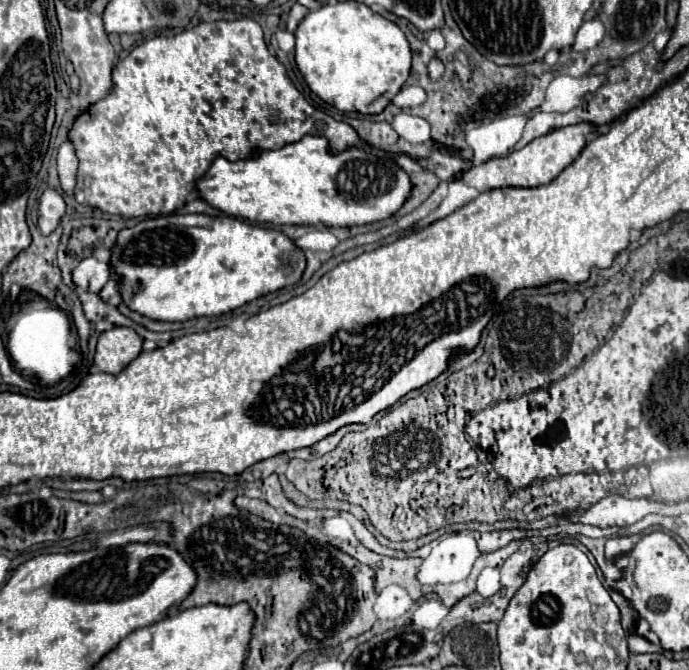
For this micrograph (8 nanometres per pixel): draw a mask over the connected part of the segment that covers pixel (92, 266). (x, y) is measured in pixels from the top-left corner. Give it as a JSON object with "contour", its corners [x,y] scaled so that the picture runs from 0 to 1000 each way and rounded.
{"contour":[[[125,384],[113,393],[113,399],[104,404],[104,419],[110,422],[113,434],[134,434],[142,437],[160,413],[157,393],[145,393],[139,384]]]}

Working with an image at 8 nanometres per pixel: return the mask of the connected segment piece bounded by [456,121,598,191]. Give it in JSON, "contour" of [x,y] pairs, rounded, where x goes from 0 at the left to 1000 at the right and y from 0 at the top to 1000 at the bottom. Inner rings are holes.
{"contour":[[[836,184],[824,190],[813,190],[798,196],[795,201],[787,201],[781,207],[772,207],[763,219],[743,225],[734,234],[720,234],[711,240],[702,240],[697,246],[685,246],[662,261],[662,270],[676,273],[682,279],[691,279],[694,285],[708,285],[720,279],[784,279],[798,273],[804,264],[810,264],[848,222],[851,204],[856,199],[865,199],[868,190],[859,184]]]}

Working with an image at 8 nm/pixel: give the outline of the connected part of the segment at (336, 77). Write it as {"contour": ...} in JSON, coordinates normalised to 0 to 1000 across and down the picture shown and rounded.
{"contour":[[[488,1],[467,7],[459,16],[450,16],[427,46],[430,70],[427,70],[427,91],[441,112],[444,127],[476,157],[493,163],[495,167],[521,167],[527,172],[550,170],[569,145],[581,136],[583,124],[592,118],[598,79],[589,61],[589,52],[581,40],[554,22],[543,19],[534,7],[517,1]]]}

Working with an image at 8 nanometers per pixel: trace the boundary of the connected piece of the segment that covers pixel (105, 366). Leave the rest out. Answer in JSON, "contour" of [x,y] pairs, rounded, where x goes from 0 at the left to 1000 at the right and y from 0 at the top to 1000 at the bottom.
{"contour":[[[163,488],[145,497],[136,527],[136,548],[151,557],[177,554],[206,524],[206,506],[189,488]]]}

